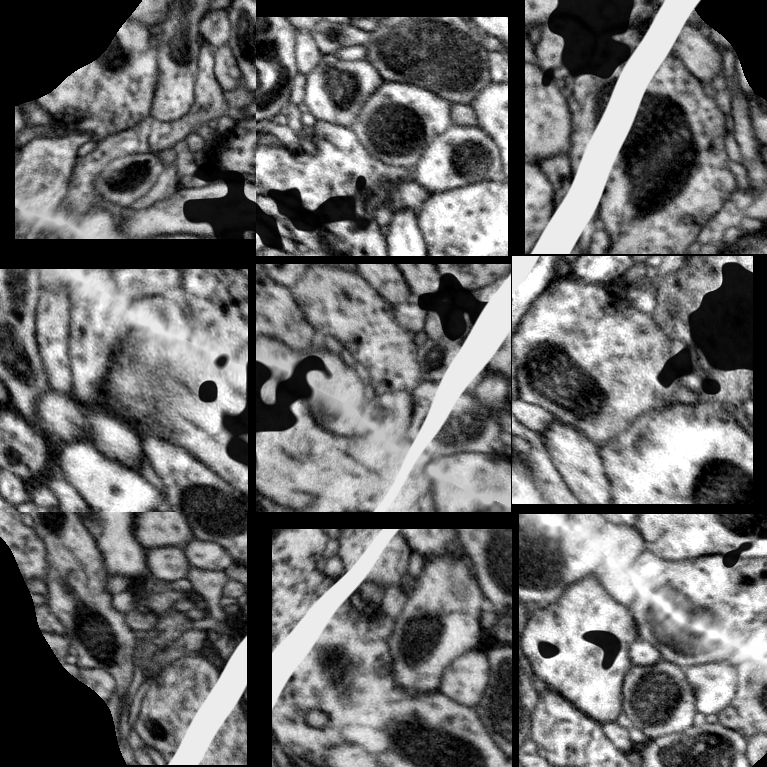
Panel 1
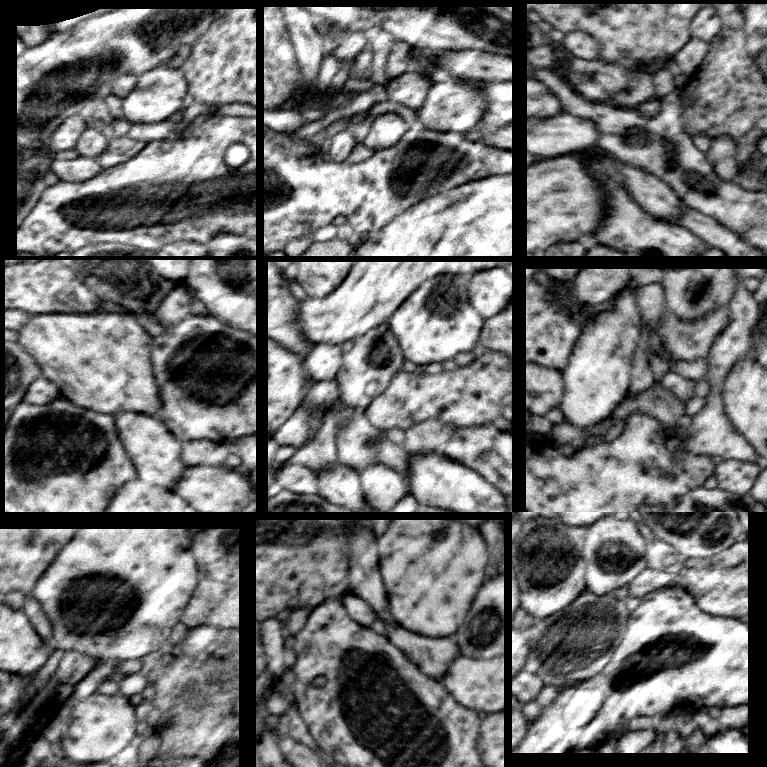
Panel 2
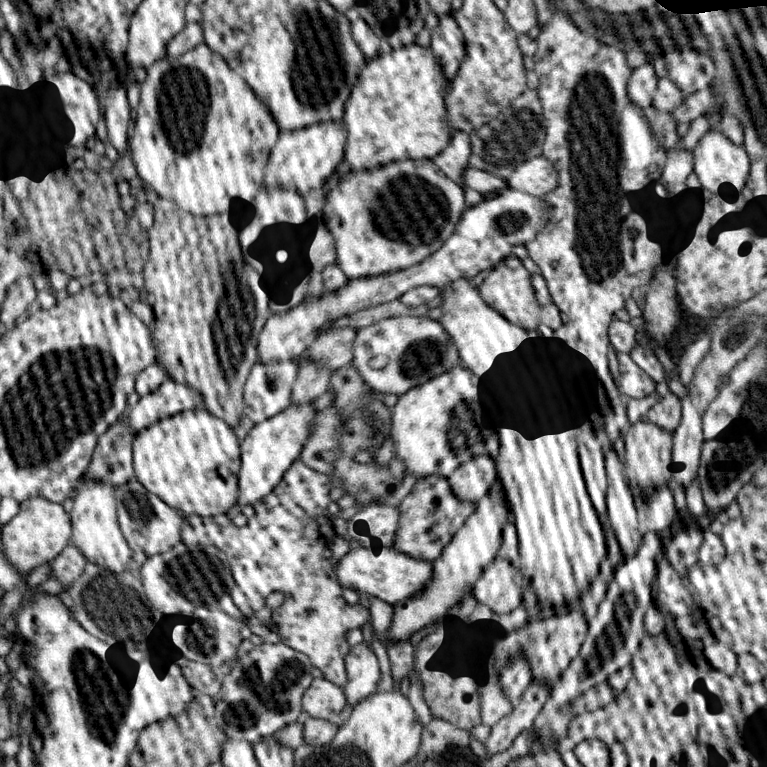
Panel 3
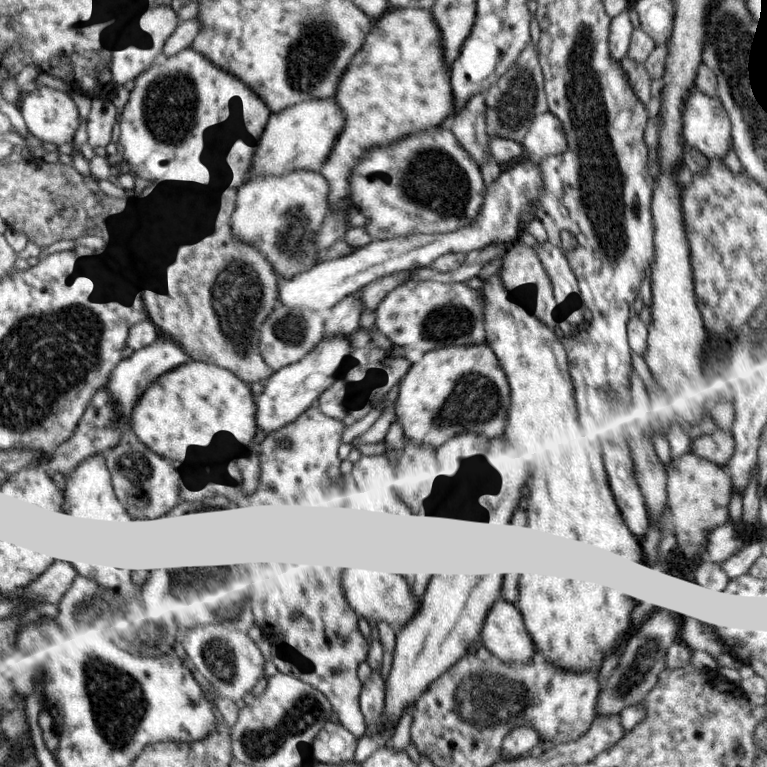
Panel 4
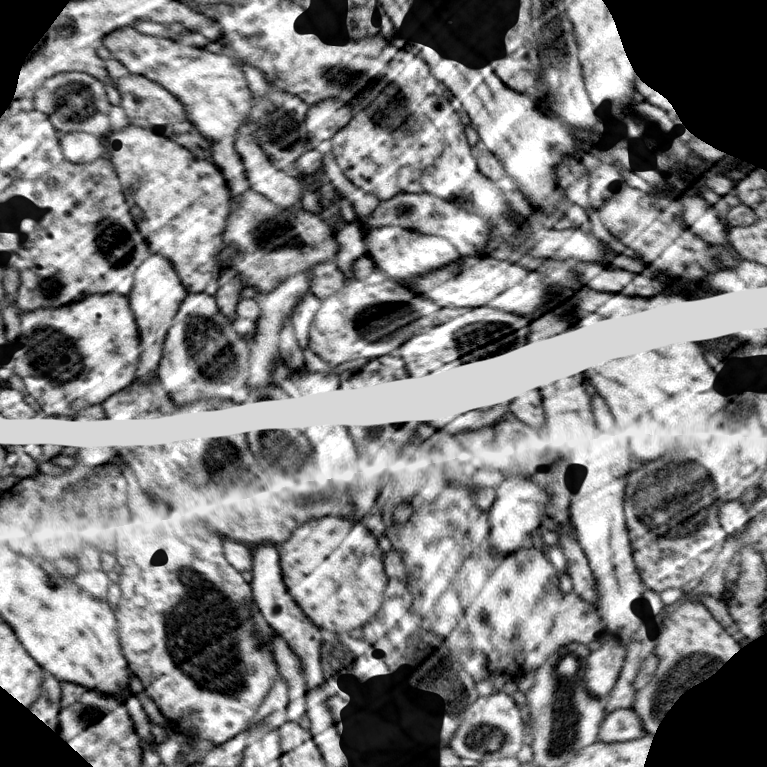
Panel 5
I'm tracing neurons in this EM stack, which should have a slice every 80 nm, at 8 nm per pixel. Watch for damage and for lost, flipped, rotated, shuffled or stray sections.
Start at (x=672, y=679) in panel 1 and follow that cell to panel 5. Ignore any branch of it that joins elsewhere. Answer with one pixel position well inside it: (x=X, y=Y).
(x=73, y=101)

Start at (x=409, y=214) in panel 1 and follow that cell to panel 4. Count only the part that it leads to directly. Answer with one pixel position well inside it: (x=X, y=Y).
(x=291, y=391)

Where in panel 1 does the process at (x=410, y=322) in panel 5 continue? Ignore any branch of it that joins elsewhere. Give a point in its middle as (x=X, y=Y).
(x=387, y=418)

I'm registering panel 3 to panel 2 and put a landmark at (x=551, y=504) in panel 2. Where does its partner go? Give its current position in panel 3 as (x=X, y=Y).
(x=263, y=548)

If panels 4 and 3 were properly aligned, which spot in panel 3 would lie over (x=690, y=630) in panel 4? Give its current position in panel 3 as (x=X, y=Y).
(x=660, y=592)

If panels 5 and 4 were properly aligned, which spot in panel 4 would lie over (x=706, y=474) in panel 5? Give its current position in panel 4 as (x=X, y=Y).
(x=533, y=704)

